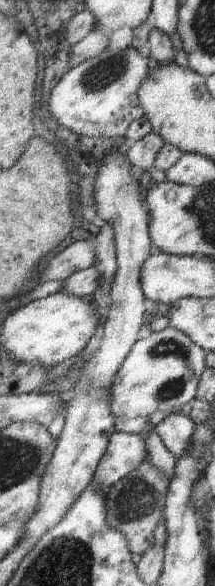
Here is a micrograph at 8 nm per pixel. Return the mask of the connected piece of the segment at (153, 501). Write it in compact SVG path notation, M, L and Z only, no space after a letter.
M146 458L131 473L106 490L106 521L126 537L127 547L132 554L141 555L154 544L153 532L162 520L168 483L169 478Z

